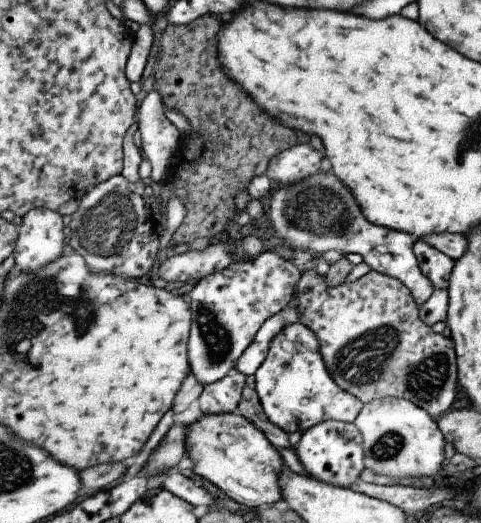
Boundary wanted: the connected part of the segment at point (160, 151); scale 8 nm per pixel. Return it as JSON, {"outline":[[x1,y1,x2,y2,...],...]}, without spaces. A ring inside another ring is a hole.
{"outline":[[153,88,136,109,136,122,141,134,140,150,152,166,150,177,163,184,172,158,179,146,177,127,167,119,163,102]]}

